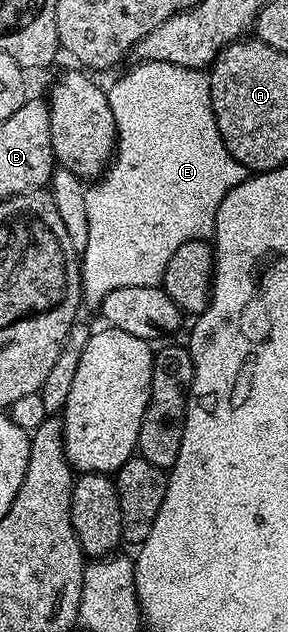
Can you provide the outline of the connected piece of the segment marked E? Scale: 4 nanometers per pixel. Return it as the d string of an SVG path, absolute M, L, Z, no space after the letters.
M160 60L139 62L134 66L132 72L125 73L112 88L106 89L115 119L117 147L113 163L85 194L89 238L81 253L82 299L95 306L102 305L109 290L121 286L158 285L177 246L190 240L214 237L217 210L225 194L249 175L248 169L229 154L217 130L211 105L211 82L206 71Z

